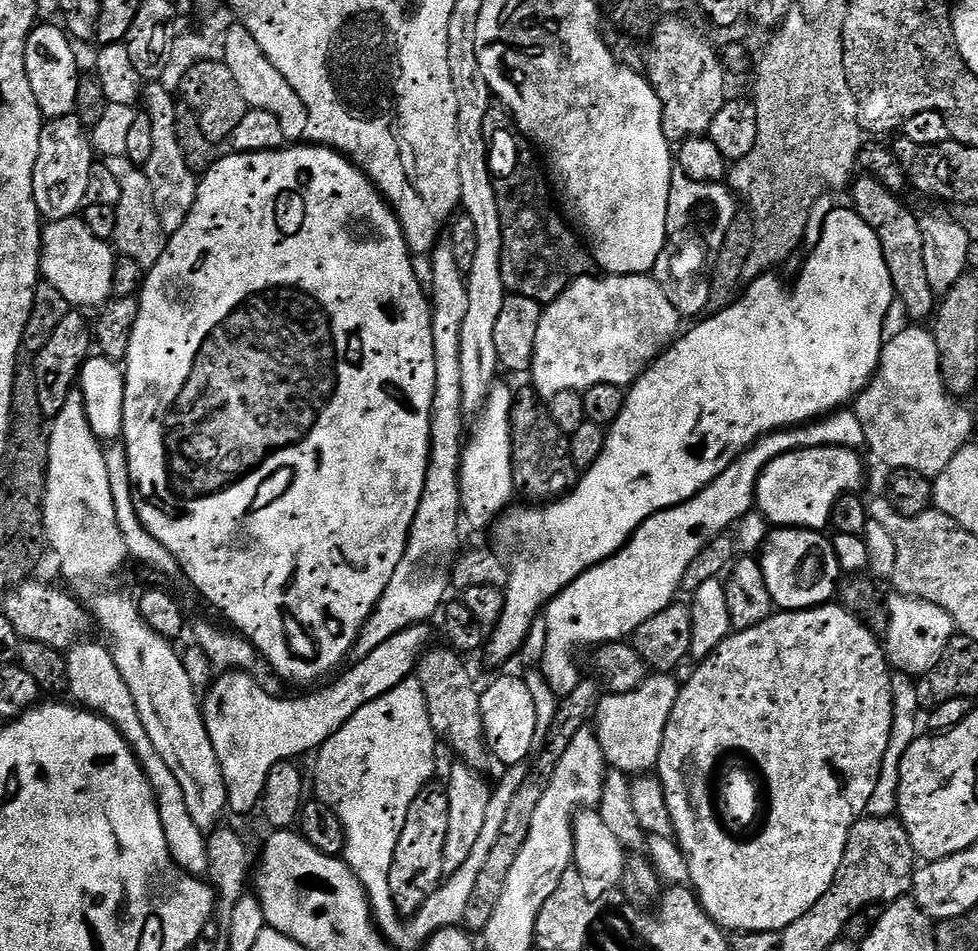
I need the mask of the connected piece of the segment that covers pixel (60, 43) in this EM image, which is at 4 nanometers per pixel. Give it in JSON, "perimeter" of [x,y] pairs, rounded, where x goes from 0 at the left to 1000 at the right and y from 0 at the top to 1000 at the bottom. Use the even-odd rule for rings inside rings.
{"perimeter":[[[38,24],[27,44],[27,82],[31,82],[31,95],[35,95],[35,103],[41,113],[46,127],[58,126],[64,122],[75,121],[79,117],[78,104],[82,101],[82,72],[78,68],[78,55],[75,43],[64,28],[56,29],[53,25]]]}

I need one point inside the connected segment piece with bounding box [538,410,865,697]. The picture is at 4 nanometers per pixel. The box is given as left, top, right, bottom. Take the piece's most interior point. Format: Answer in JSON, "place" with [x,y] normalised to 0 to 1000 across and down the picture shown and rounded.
{"place":[618,636]}

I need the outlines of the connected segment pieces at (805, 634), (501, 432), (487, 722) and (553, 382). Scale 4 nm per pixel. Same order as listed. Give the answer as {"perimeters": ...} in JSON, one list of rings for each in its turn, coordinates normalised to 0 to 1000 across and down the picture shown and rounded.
{"perimeters":[[[[794,554],[786,558],[785,567],[775,581],[779,604],[783,604],[783,620],[787,620],[790,636],[794,640],[807,639],[810,644],[794,642],[783,654],[767,662],[755,665],[751,664],[746,654],[742,620],[736,610],[727,610],[714,616],[714,620],[706,627],[706,690],[712,696],[721,694],[717,698],[713,697],[708,703],[708,711],[695,719],[695,729],[689,738],[685,759],[681,759],[681,772],[677,776],[677,789],[670,811],[679,828],[681,848],[689,863],[689,883],[703,902],[707,933],[729,970],[748,982],[801,981],[808,974],[808,970],[820,965],[820,961],[824,961],[824,957],[828,957],[828,953],[832,953],[832,948],[836,948],[836,944],[840,944],[840,940],[849,936],[849,927],[853,927],[853,919],[857,919],[857,911],[861,911],[861,898],[865,894],[869,873],[880,861],[881,856],[885,855],[887,841],[898,823],[902,799],[910,777],[914,750],[914,738],[911,734],[913,706],[908,701],[903,676],[884,656],[877,654],[877,650],[860,639],[858,634],[843,635],[850,627],[852,630],[856,626],[861,609],[859,592],[853,583],[851,569],[843,563],[842,558],[829,559],[826,555]]],[[[514,402],[504,404],[503,413],[495,424],[495,431],[486,443],[487,451],[484,454],[482,451],[476,463],[474,482],[470,486],[470,537],[473,550],[478,554],[480,551],[487,559],[495,559],[499,554],[500,558],[525,529],[521,448],[525,420],[526,412],[522,412]]],[[[531,710],[509,712],[499,725],[496,722],[492,727],[491,746],[498,790],[502,794],[504,791],[515,805],[537,802],[550,782],[550,751],[546,747],[546,733],[542,731],[536,714]]],[[[602,288],[596,290],[593,294],[587,295],[575,310],[556,324],[554,339],[550,343],[550,360],[546,360],[546,376],[542,388],[542,396],[544,395],[545,404],[543,404],[543,407],[549,416],[562,419],[569,412],[592,412],[595,414],[603,406],[611,406],[612,404],[632,404],[635,406],[649,404],[651,397],[679,371],[679,367],[692,356],[693,350],[696,348],[695,340],[697,340],[697,333],[695,328],[686,320],[680,300],[674,293],[668,292],[666,294],[667,292],[663,288],[657,290],[619,289],[617,292],[609,288]]]]}

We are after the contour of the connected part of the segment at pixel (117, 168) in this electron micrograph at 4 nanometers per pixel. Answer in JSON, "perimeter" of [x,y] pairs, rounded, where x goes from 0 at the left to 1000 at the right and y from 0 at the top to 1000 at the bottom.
{"perimeter":[[[112,164],[106,170],[112,183],[121,187],[121,197],[125,204],[119,213],[119,228],[121,238],[117,238],[117,261],[120,266],[129,271],[137,271],[141,280],[148,284],[156,282],[166,271],[170,245],[166,242],[166,233],[162,233],[162,221],[157,217],[157,200],[153,200],[153,187],[146,176],[135,172],[130,164]]]}

